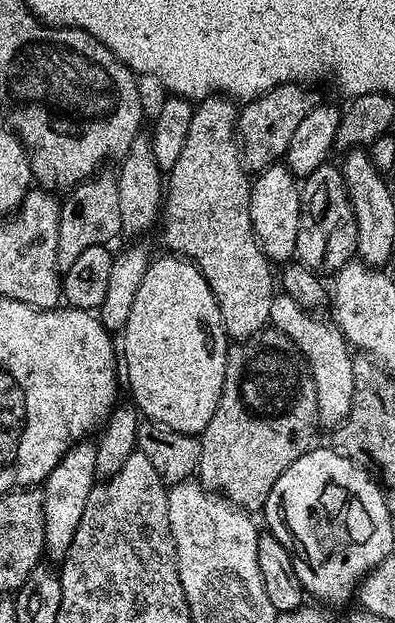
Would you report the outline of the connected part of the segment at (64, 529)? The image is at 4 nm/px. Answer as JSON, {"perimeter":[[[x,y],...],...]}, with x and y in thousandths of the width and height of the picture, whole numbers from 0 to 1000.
{"perimeter":[[[208,706],[180,717],[139,745],[139,751],[114,766],[109,775],[109,822],[114,828],[114,889],[134,905],[162,902],[180,880],[180,867],[190,867],[190,848],[200,848],[200,835],[210,835],[210,815],[220,815],[220,796],[241,777],[241,714],[233,708]]]}

